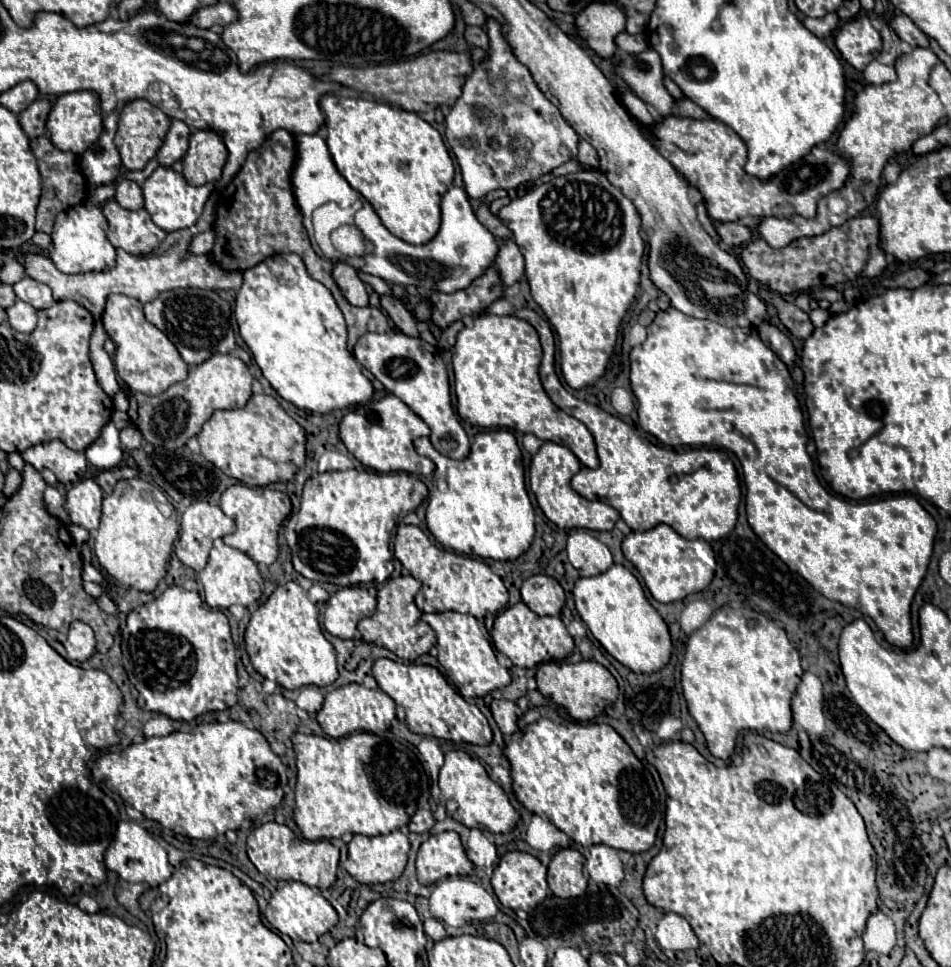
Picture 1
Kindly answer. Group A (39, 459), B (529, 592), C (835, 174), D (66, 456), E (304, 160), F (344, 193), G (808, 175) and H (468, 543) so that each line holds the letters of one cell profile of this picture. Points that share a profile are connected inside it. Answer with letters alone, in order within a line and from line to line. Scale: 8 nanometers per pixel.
A D
B
C G
E F
H

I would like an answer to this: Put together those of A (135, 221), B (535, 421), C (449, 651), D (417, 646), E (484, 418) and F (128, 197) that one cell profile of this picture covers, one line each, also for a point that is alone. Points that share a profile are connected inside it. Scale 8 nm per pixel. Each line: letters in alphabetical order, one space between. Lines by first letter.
A
B E
C
D
F

